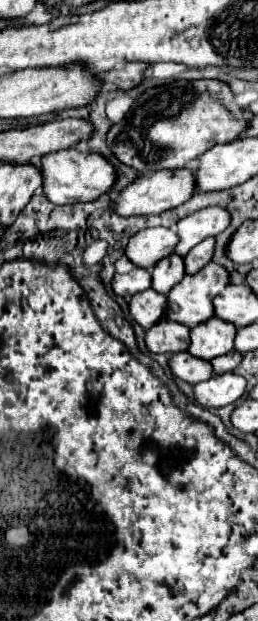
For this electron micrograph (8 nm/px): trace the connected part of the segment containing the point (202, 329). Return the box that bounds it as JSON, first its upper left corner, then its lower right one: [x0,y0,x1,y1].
[188,318,236,360]

